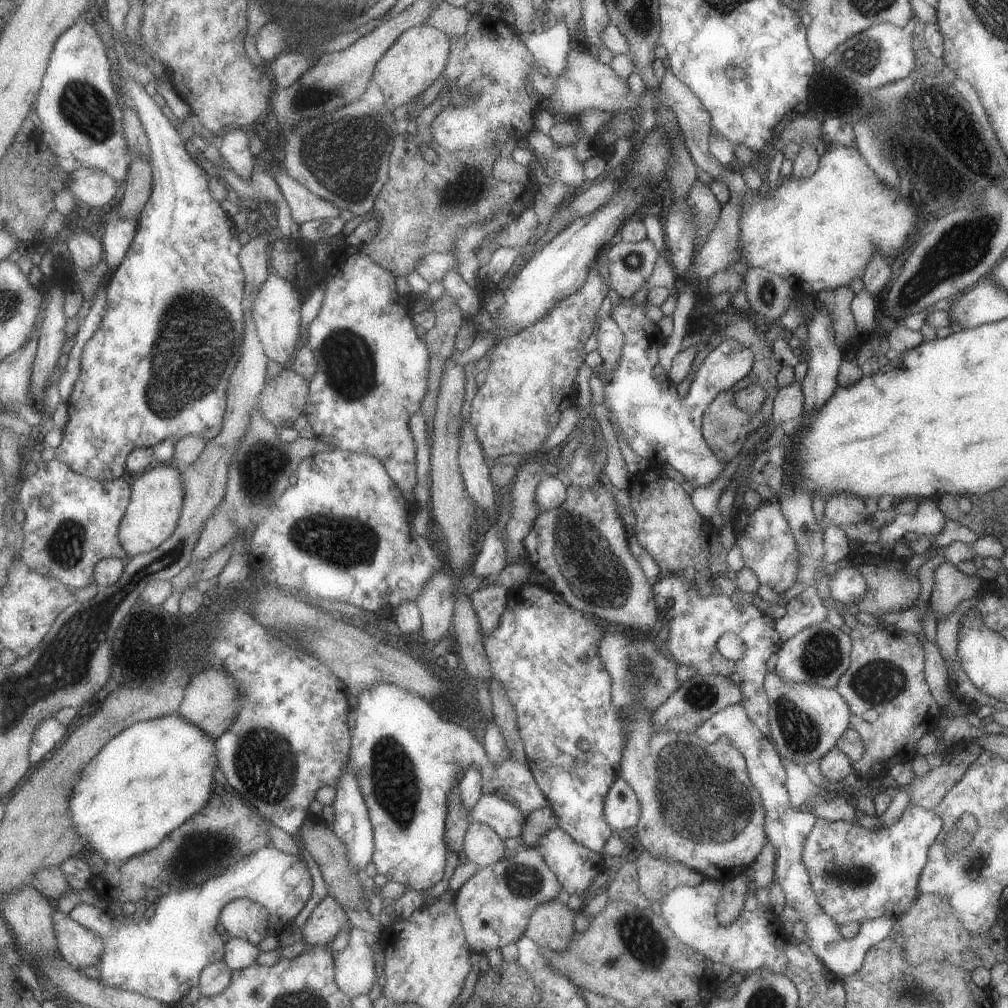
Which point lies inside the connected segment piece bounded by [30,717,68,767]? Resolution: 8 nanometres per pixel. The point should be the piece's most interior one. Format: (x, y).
(47, 737)

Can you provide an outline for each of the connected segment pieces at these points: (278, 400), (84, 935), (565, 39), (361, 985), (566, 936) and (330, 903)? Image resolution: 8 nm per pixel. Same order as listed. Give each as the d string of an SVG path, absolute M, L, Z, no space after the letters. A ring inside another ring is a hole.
M290 365L263 389L261 406L277 428L293 428L306 412L310 399L310 380Z
M54 913L58 952L75 968L97 968L106 953L104 940L95 931L79 924L69 913Z
M557 23L545 32L521 33L520 37L535 55L537 64L546 66L552 76L560 77L569 68L573 38L565 23Z
M352 928L351 940L348 945L335 954L336 960L336 980L338 985L352 999L358 996L369 995L377 982L377 966L375 966L375 956L371 950L372 938L363 929Z
M565 897L540 904L531 917L526 935L541 948L567 951L574 939L575 912L566 902Z
M327 894L313 909L302 928L303 939L309 945L326 945L350 923L343 904Z

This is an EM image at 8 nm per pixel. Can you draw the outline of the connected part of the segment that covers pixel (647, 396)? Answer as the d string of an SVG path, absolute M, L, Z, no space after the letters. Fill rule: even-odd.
M622 298L619 299L619 302L616 306L613 305L612 310L607 310L607 312L611 312L610 317L617 323L617 326L621 329L621 332L624 336L624 345L622 348L622 353L620 356L620 361L618 364L618 367L612 371L612 372L606 372L604 374L604 397L602 398L602 404L605 405L605 408L609 411L611 411L611 415L613 415L616 418L616 422L613 423L610 420L611 415L607 415L607 418L609 420L609 423L613 426L613 430L618 435L621 435L627 442L629 448L637 454L637 456L641 456L641 458L647 459L649 462L649 466L651 467L654 463L659 462L659 464L669 464L669 466L673 467L673 470L677 470L677 472L680 472L685 480L693 486L693 488L697 487L704 487L708 484L711 484L716 478L719 478L719 475L721 474L721 471L725 468L725 463L722 463L714 454L713 451L707 446L706 442L704 441L703 435L702 435L702 429L701 429L701 419L705 418L705 410L706 406L709 406L711 404L711 401L721 392L725 392L727 389L730 389L733 387L736 382L739 382L742 380L744 376L747 376L751 370L752 367L752 354L751 351L741 343L735 342L733 339L725 339L723 342L719 343L709 354L704 358L704 361L698 366L698 369L696 370L693 380L690 382L690 388L686 390L682 395L680 395L676 391L676 386L673 384L668 383L667 380L663 380L659 382L654 377L654 366L658 364L657 362L657 356L655 356L655 344L659 345L661 341L664 339L664 337L661 335L661 332L659 331L657 325L654 321L649 319L646 316L646 313L644 312L644 308L646 306L646 302L643 304L640 304L638 306L630 306L629 303L622 302Z

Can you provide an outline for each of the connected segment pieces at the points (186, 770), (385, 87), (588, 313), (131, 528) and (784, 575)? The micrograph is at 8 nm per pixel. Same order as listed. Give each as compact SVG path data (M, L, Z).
M179 713L135 723L111 740L82 772L78 783L75 785L74 795L70 802L72 823L76 826L78 833L86 840L87 849L85 854L89 850L93 850L93 852L103 855L112 863L121 864L123 861L129 860L133 855L141 855L156 849L167 835L170 835L176 828L179 828L182 824L191 820L197 813L207 808L215 798L213 783L215 772L217 772L217 769L220 769L216 740L214 736L208 735L201 727L198 727Z
M417 25L404 32L395 44L378 62L374 82L384 96L384 102L391 106L410 106L411 101L433 86L435 80L443 77L451 54L450 35L438 27Z
M592 268L583 288L562 300L542 321L522 330L519 334L501 339L500 343L491 350L492 364L486 371L486 381L478 388L471 402L470 410L470 420L476 426L479 440L490 463L507 454L535 452L553 432L553 428L559 424L563 410L577 406L579 394L573 384L583 364L583 344L587 336L593 332L595 316L599 312L605 290L607 290L605 284Z
M175 462L163 463L143 473L132 483L132 501L120 528L120 539L129 558L158 549L178 527L186 502L186 484L182 467Z
M762 501L751 512L739 506L730 521L736 540L734 544L739 548L744 566L753 571L758 584L768 586L776 593L783 593L787 588L791 588L795 580L798 546L795 544L786 518L780 511L778 501L774 503Z

